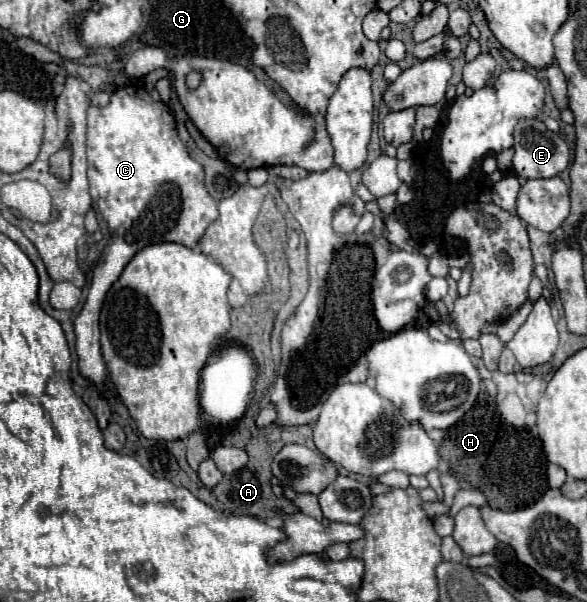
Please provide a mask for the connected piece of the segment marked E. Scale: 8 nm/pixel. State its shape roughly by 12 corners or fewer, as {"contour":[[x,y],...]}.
{"contour":[[541,120],[515,126],[513,168],[551,178],[569,166],[569,148]]}

